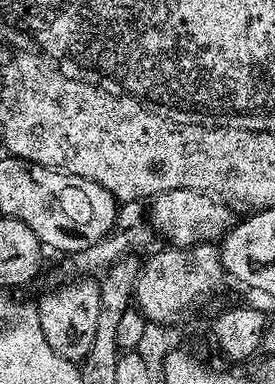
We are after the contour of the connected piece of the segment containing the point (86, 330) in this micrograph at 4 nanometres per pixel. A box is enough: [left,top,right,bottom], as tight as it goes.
[37,276,101,364]

